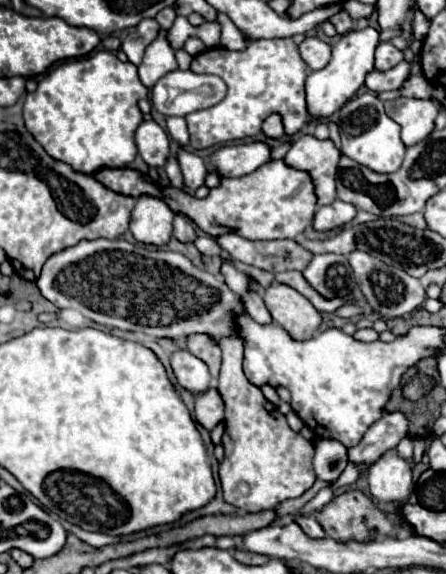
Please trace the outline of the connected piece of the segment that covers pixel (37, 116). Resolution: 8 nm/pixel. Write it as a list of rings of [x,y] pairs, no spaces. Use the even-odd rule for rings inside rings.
[[[100,50],[94,52],[94,56],[66,60],[54,66],[38,82],[38,88],[26,96],[24,122],[28,132],[44,146],[52,158],[70,164],[76,172],[96,174],[102,168],[126,168],[136,158],[134,132],[142,122],[138,100],[146,96],[148,88],[140,82],[136,66],[130,62],[120,62],[112,52]]]

